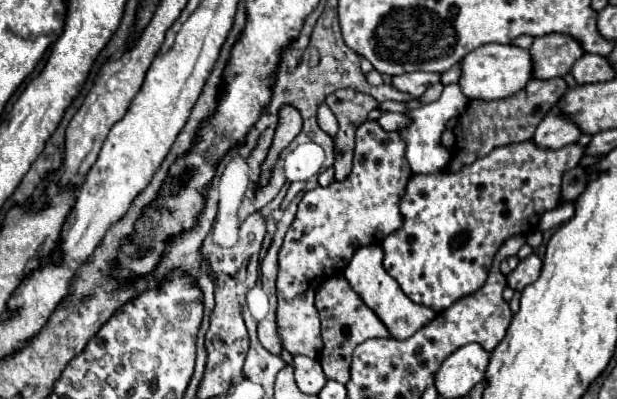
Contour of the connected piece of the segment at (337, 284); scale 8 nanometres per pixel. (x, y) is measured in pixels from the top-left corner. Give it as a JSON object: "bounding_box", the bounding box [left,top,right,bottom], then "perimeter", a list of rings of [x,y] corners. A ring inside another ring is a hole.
{"bounding_box":[315,277,391,383],"perimeter":[[[329,277],[325,279],[317,293],[315,293],[315,307],[321,319],[321,335],[323,335],[323,349],[321,349],[321,367],[327,379],[335,379],[339,383],[349,381],[349,361],[353,349],[371,337],[391,337],[385,325],[377,319],[369,307],[359,299],[359,295],[349,287],[345,277]]]}

